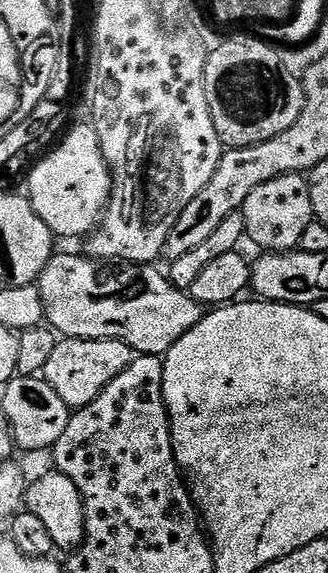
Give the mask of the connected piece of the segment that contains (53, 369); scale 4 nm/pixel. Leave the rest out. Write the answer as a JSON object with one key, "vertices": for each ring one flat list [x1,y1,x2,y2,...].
{"vertices":[[63,337,56,342,53,354,49,356,49,362,41,372,41,378,57,392,57,397,61,397,67,407,78,409,97,401,105,385,109,385,113,377,121,377,121,373,129,369,135,356,136,352,129,345,125,345,125,341]]}

